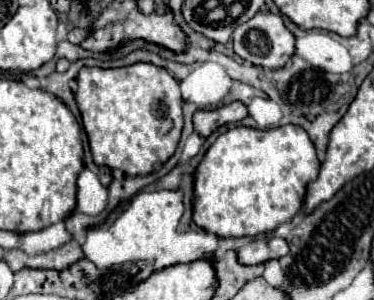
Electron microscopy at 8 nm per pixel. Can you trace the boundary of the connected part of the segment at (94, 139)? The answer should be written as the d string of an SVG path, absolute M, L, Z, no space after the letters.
M143 62L109 70L83 68L77 76L77 84L79 88L75 92L75 100L83 116L83 126L89 136L95 164L123 170L129 176L147 176L173 156L183 130L183 98L179 82L165 68Z

